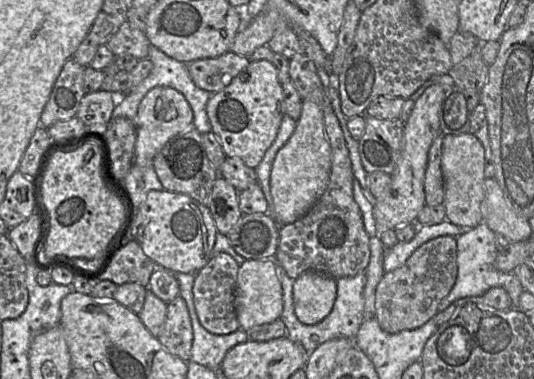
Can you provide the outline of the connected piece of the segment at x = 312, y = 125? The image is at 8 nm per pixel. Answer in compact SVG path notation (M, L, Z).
M305 99L296 128L277 152L271 170L270 190L274 204L272 216L275 221L279 225L286 225L303 217L326 190L330 171L331 147L325 133L322 110L315 102Z

